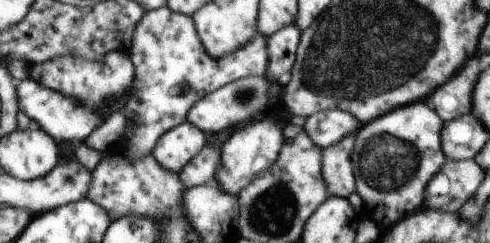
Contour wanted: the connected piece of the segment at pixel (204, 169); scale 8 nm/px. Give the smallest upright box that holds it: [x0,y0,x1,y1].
[178,140,222,189]

